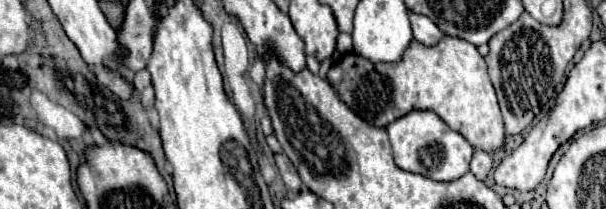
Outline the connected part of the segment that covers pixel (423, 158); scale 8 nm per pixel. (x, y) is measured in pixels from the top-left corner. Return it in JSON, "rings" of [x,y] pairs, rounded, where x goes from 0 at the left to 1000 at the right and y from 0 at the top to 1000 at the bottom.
{"rings":[[[678,531],[658,579],[645,589],[639,636],[649,703],[652,789],[665,818],[691,828],[715,866],[751,866],[774,818],[781,703],[764,646],[738,617],[738,598],[731,598],[731,579],[711,531]]]}

